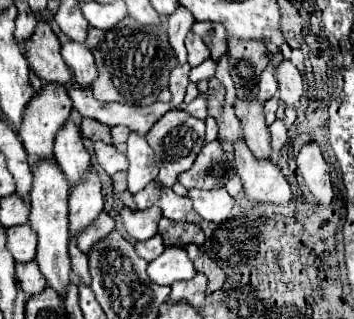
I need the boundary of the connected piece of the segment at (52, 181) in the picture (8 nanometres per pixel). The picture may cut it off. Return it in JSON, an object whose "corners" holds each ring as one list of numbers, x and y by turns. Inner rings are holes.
{"corners":[[39,160,33,166,33,188,29,194,31,216,29,224,39,236,35,262,43,272,47,286,57,290,63,300,67,296,67,286,71,284,71,258,69,258,69,220,67,220,67,198,69,198,69,182,63,178,63,172,55,164,55,160]]}

